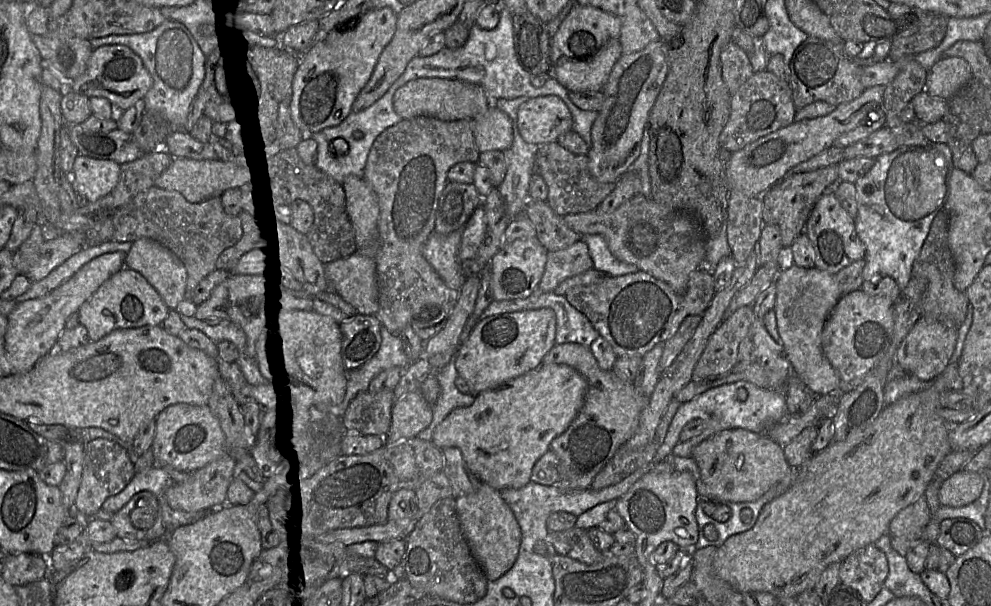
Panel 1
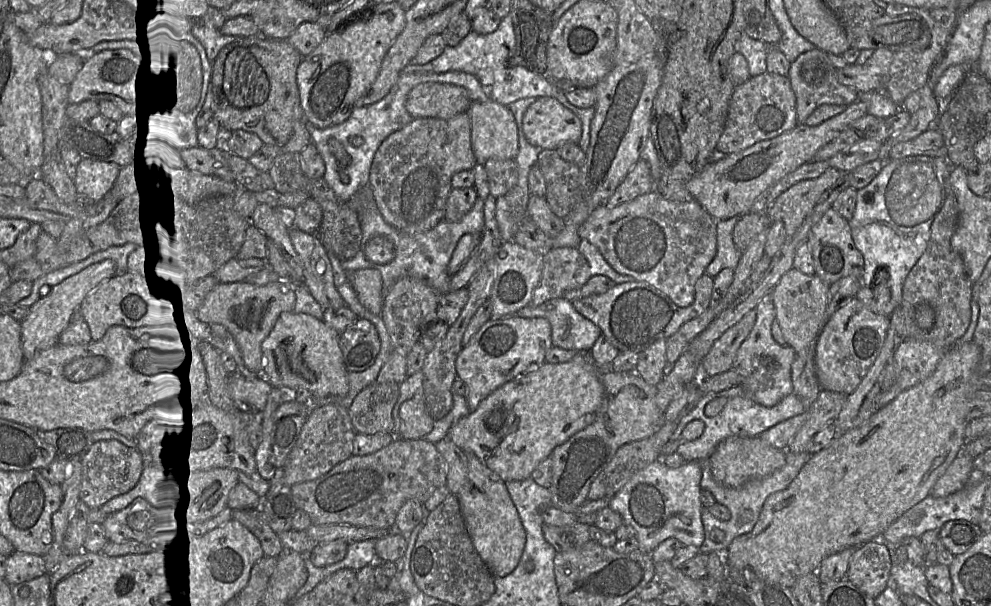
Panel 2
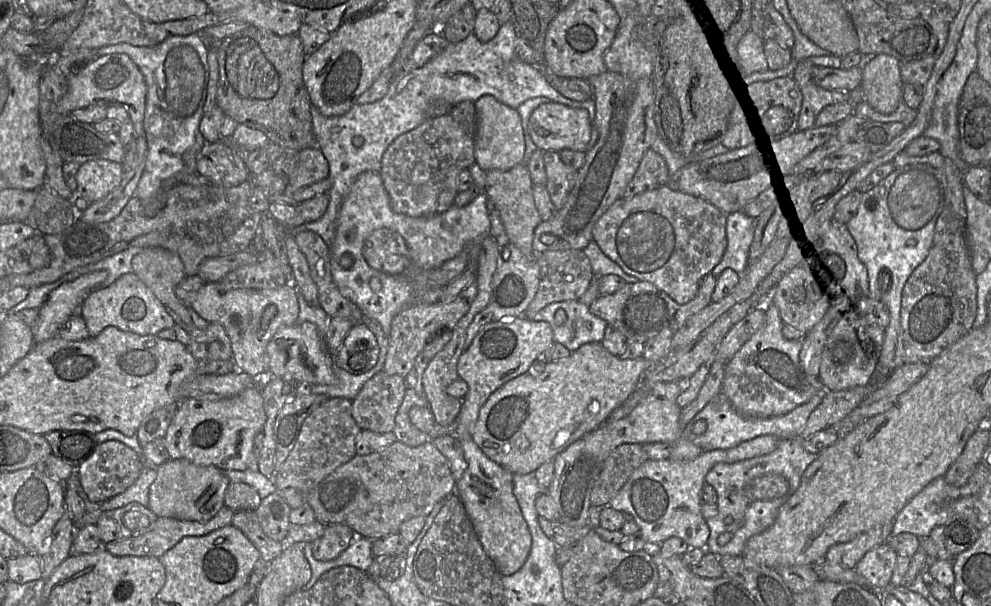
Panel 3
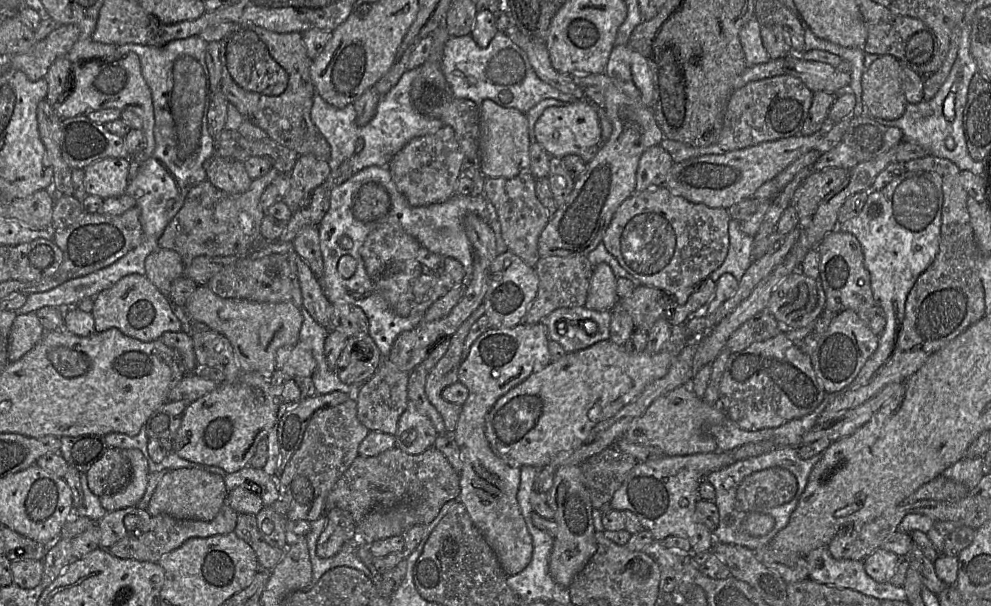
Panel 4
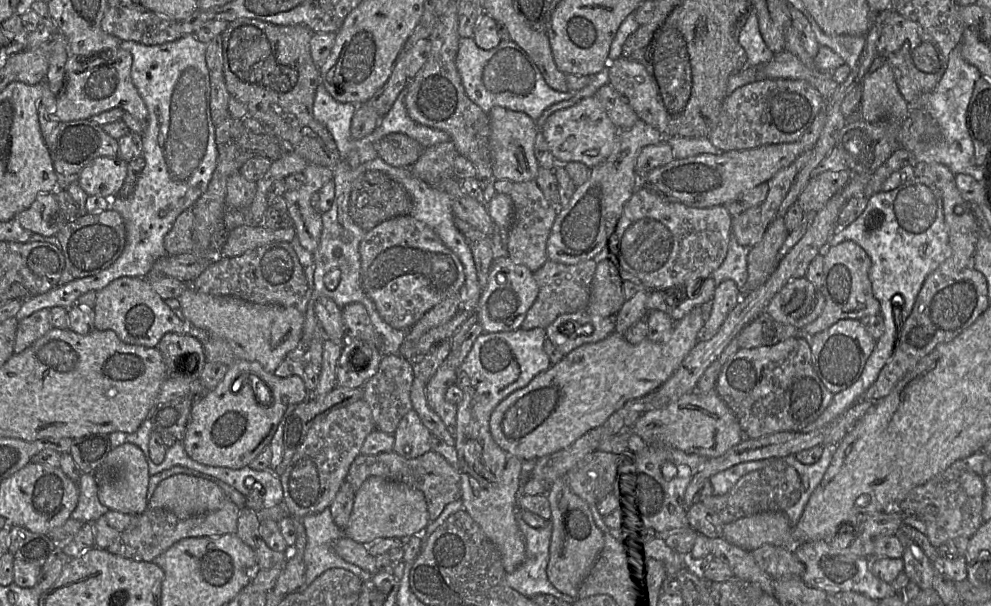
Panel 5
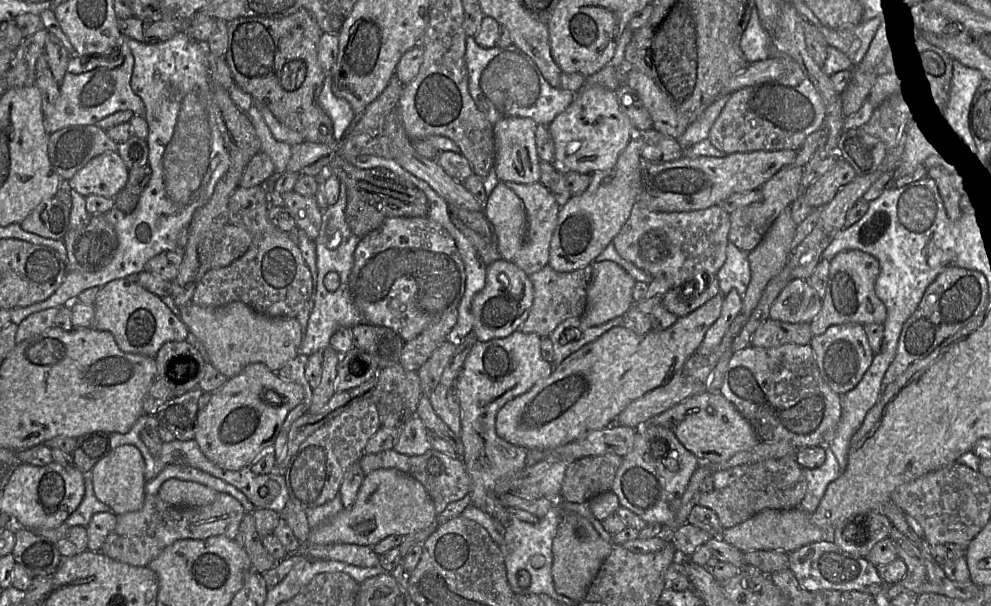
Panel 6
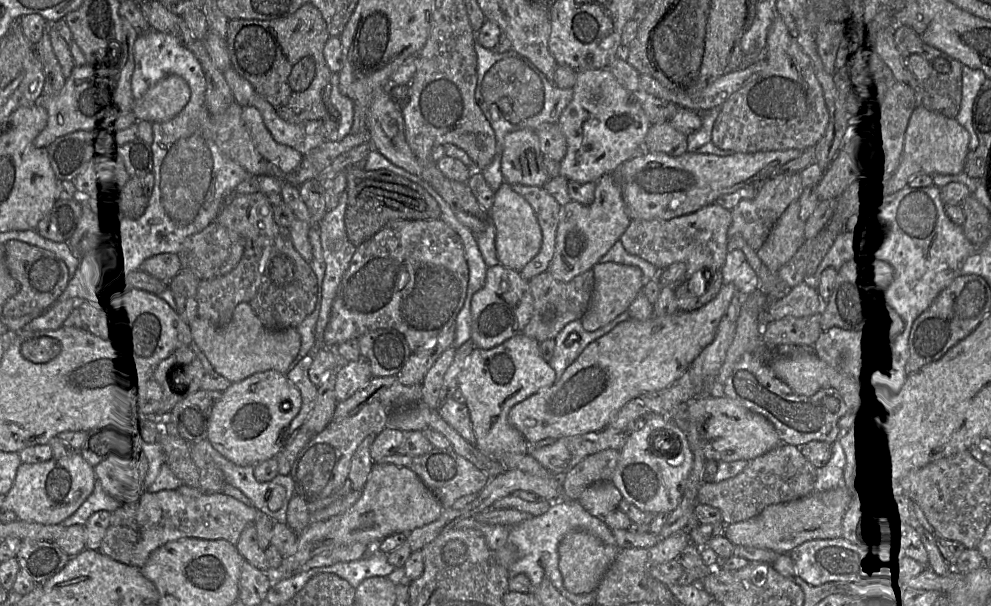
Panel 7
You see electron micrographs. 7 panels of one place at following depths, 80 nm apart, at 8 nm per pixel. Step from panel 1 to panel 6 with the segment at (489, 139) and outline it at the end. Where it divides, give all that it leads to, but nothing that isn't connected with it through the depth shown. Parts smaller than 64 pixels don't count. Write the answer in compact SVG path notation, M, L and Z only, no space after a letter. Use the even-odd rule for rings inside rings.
M504 117L493 125L494 168L500 182L531 184L540 181L541 171L536 147L536 127L536 122L527 117Z

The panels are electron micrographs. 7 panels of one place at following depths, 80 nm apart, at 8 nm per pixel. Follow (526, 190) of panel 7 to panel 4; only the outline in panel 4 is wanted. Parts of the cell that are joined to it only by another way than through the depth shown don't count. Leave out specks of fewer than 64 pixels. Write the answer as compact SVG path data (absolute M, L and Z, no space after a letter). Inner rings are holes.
M530 170L514 178L486 178L484 194L496 211L501 224L503 240L509 251L518 255L528 266L535 267L540 255L538 239L551 216L537 198L536 179Z

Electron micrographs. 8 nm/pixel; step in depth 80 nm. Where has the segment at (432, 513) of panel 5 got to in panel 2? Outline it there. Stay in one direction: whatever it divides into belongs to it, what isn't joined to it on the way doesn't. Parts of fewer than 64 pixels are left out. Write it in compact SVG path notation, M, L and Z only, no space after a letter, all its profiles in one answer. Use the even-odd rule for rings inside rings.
M396 437L388 446L364 455L352 455L312 481L291 486L296 510L306 512L311 524L346 524L395 531L396 516L409 499L424 504L435 490L447 485L447 462L426 439Z

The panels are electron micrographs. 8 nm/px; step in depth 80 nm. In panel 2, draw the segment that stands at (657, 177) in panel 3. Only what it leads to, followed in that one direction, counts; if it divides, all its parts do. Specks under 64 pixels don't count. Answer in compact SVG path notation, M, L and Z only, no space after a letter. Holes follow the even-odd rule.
M640 159L609 197L605 205L615 207L654 189L655 182L651 175L650 165L646 160Z

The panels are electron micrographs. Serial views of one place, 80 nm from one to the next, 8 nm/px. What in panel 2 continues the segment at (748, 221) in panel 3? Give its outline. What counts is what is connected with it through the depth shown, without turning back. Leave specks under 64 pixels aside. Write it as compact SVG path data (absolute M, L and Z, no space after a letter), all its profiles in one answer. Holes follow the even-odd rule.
M739 217L717 221L717 252L705 272L711 277L715 277L724 268L735 270L742 257L733 242L733 230Z

